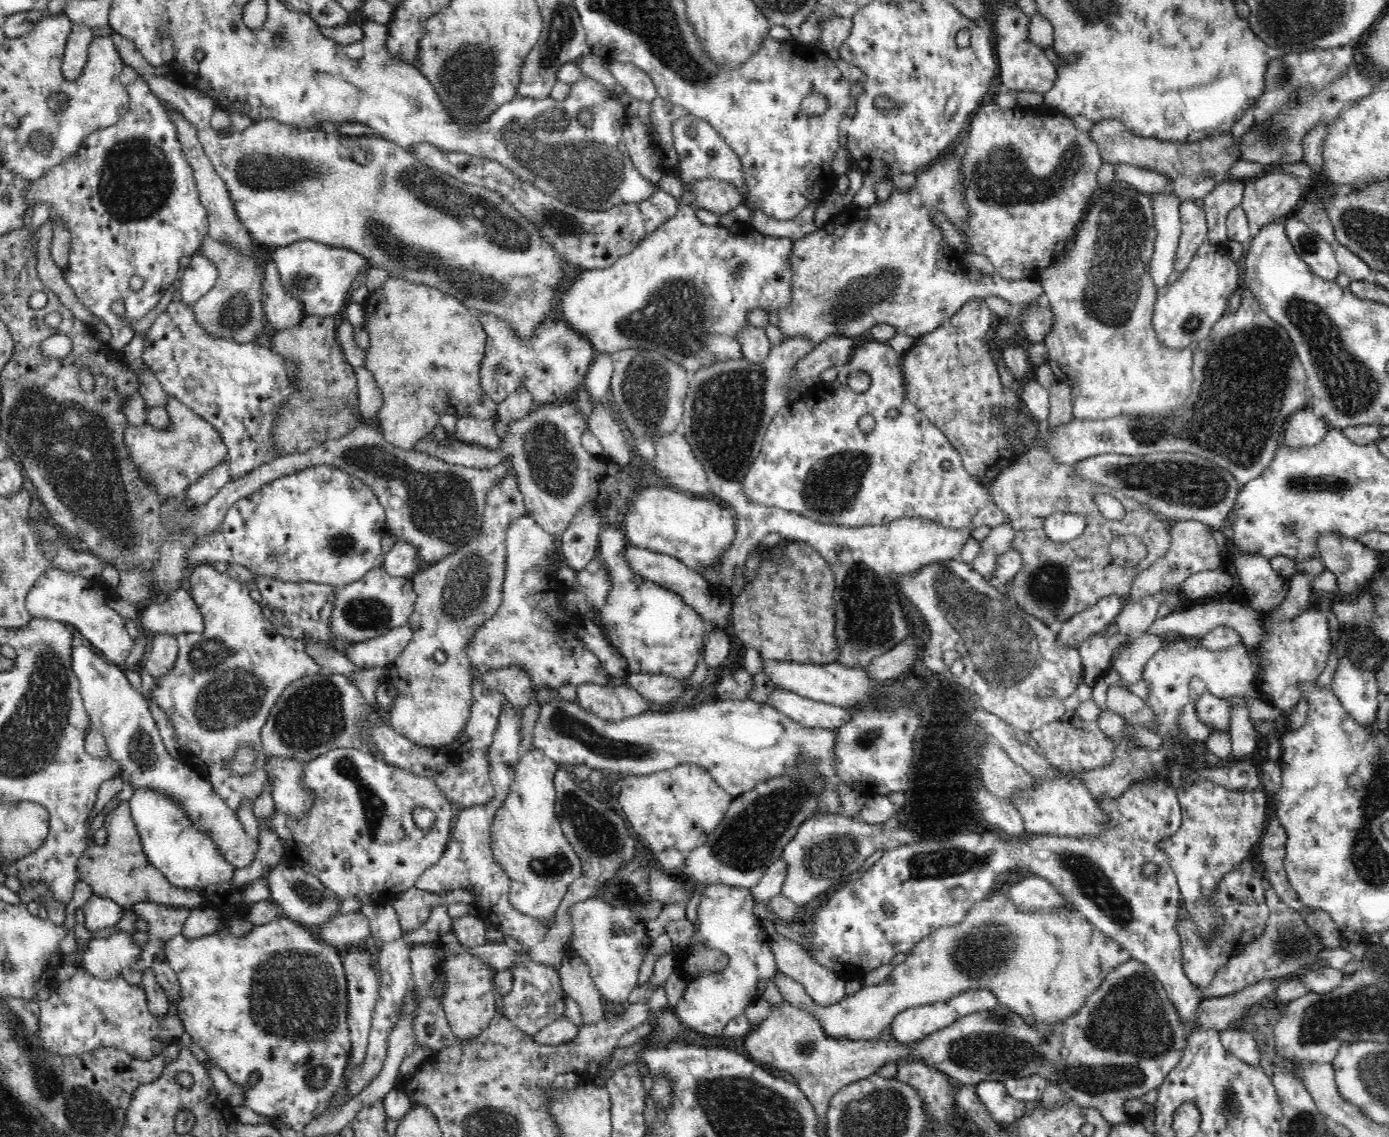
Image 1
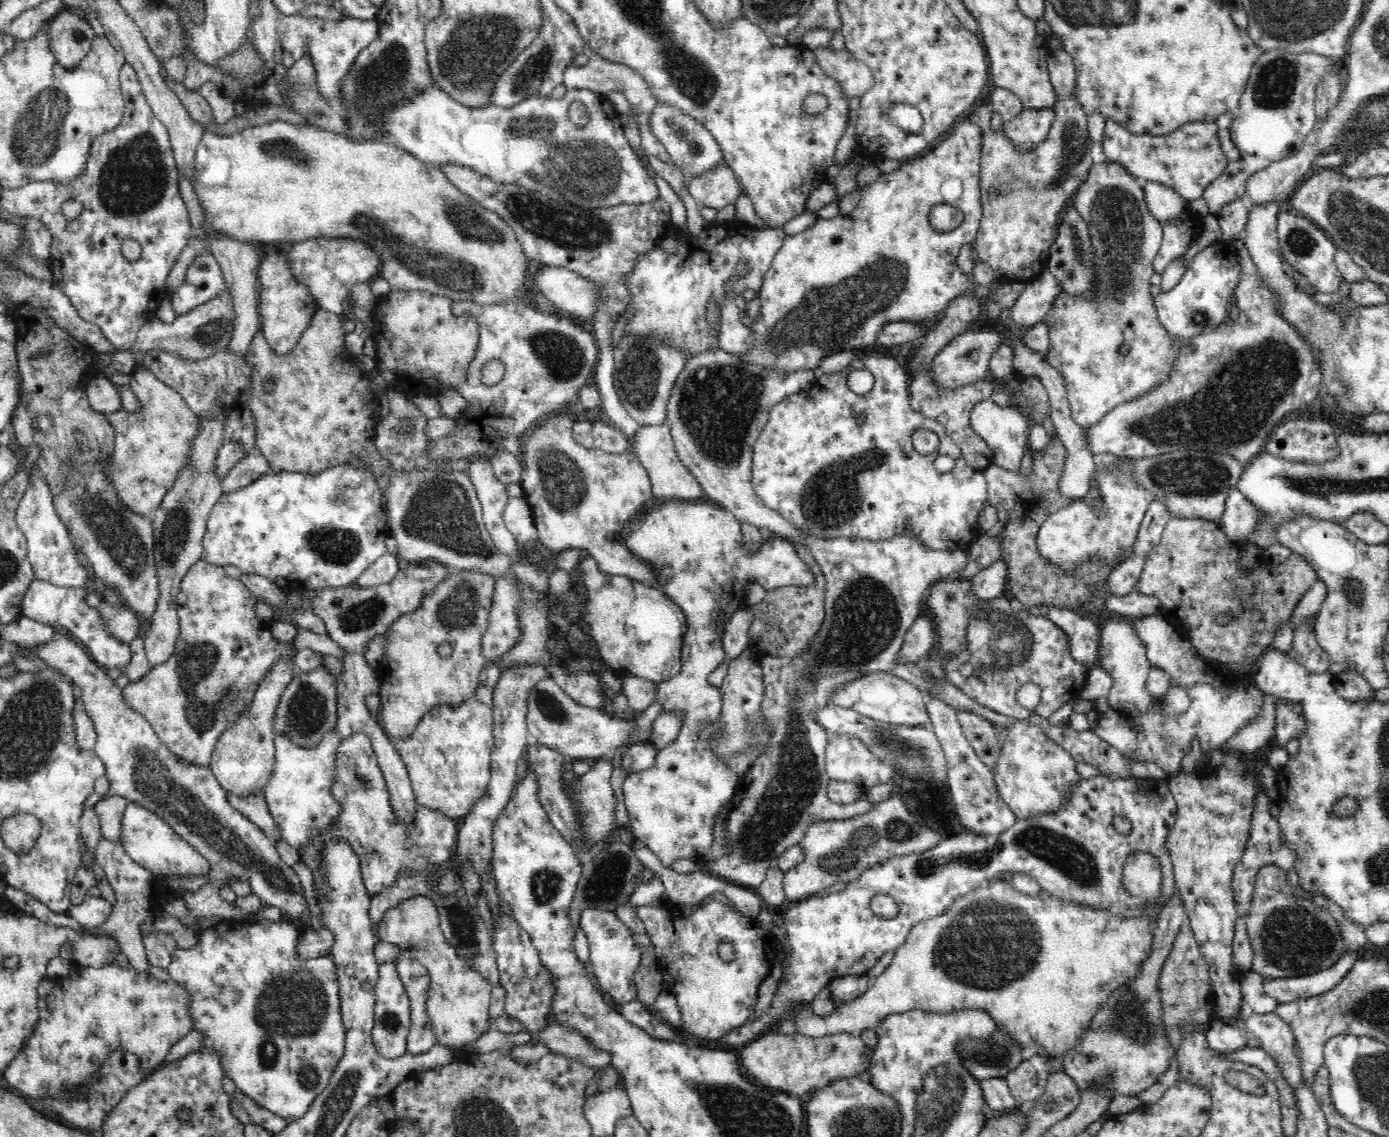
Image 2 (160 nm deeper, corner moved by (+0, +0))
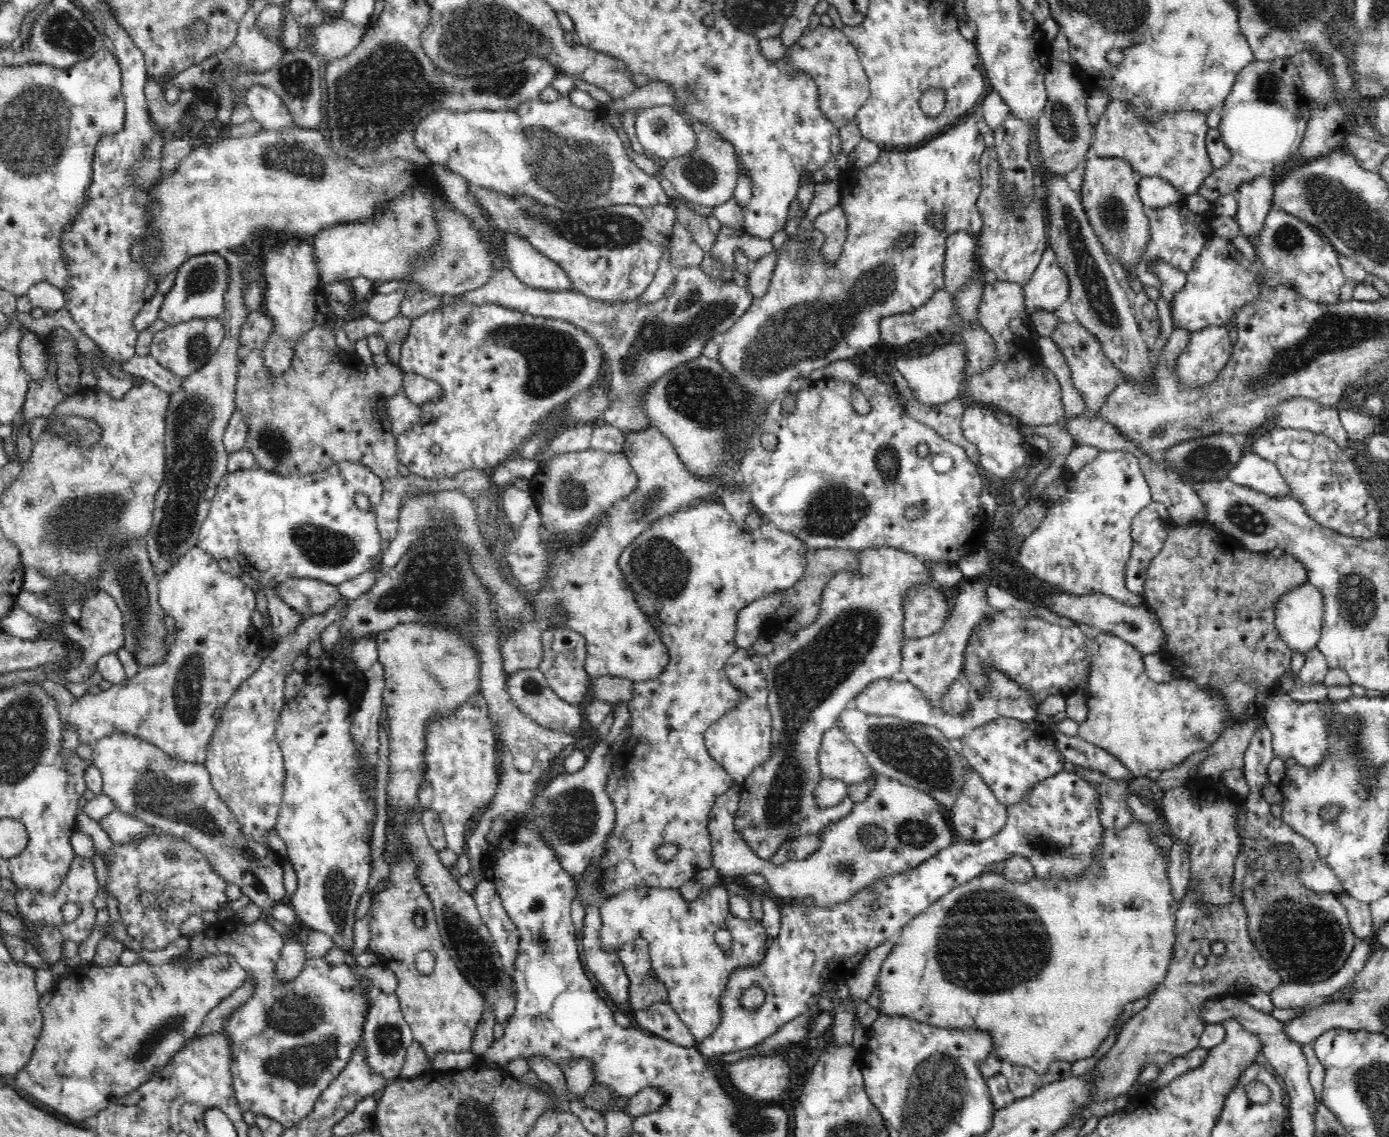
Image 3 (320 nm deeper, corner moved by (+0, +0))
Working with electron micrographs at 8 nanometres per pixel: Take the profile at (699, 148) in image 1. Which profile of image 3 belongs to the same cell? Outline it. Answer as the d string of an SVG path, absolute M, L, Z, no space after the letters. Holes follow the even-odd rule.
M671 106L641 110L636 118L636 136L646 153L659 162L692 154L698 146L688 120Z

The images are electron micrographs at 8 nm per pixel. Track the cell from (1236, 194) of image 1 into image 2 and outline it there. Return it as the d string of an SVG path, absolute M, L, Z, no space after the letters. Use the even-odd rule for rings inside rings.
M1282 49L1265 51L1250 71L1244 92L1240 96L1239 110L1229 127L1232 143L1240 151L1240 159L1230 161L1222 174L1210 182L1203 194L1210 213L1219 210L1247 194L1247 183L1253 174L1267 168L1272 162L1291 158L1304 144L1316 126L1315 90L1330 72L1338 72L1341 61L1304 52L1294 54Z

